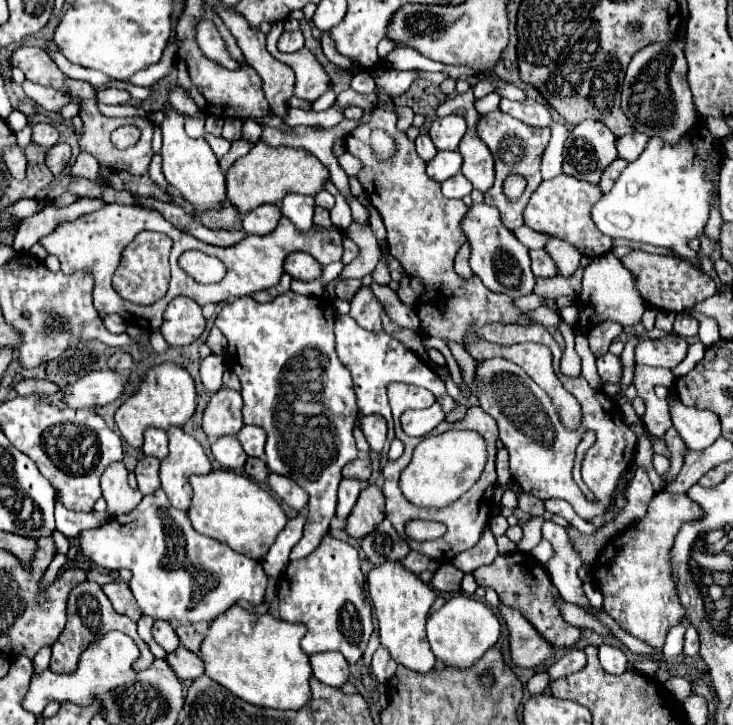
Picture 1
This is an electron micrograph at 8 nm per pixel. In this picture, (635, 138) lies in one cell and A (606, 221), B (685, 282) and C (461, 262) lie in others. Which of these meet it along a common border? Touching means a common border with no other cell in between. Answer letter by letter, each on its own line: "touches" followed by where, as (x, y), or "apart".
A: touches (640, 154)
B: apart
C: apart

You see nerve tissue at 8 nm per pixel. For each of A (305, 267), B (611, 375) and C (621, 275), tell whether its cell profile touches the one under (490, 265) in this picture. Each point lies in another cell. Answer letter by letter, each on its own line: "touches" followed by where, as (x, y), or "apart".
A: apart
B: apart
C: apart

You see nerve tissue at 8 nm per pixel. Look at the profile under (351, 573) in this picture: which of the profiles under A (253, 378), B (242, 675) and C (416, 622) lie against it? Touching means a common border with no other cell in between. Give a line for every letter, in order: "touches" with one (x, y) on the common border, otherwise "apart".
A: touches (311, 551)
B: touches (304, 636)
C: touches (368, 596)

